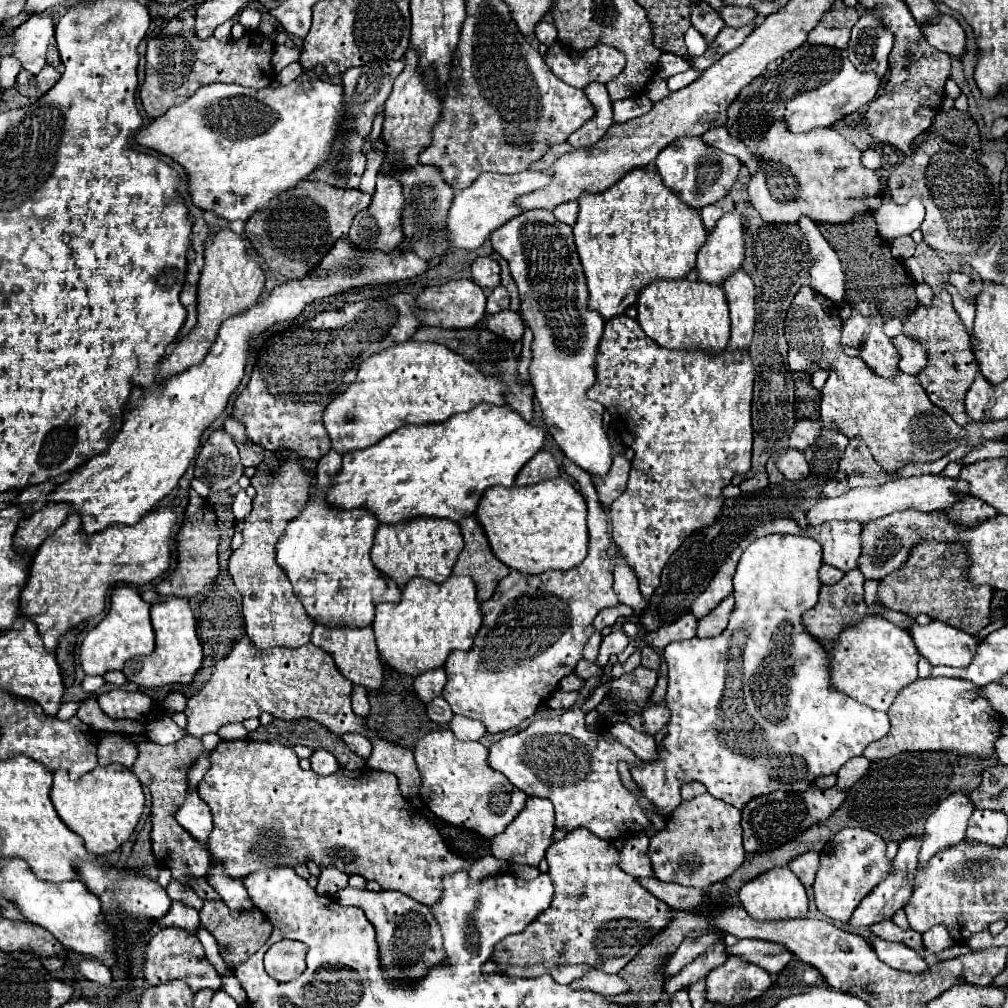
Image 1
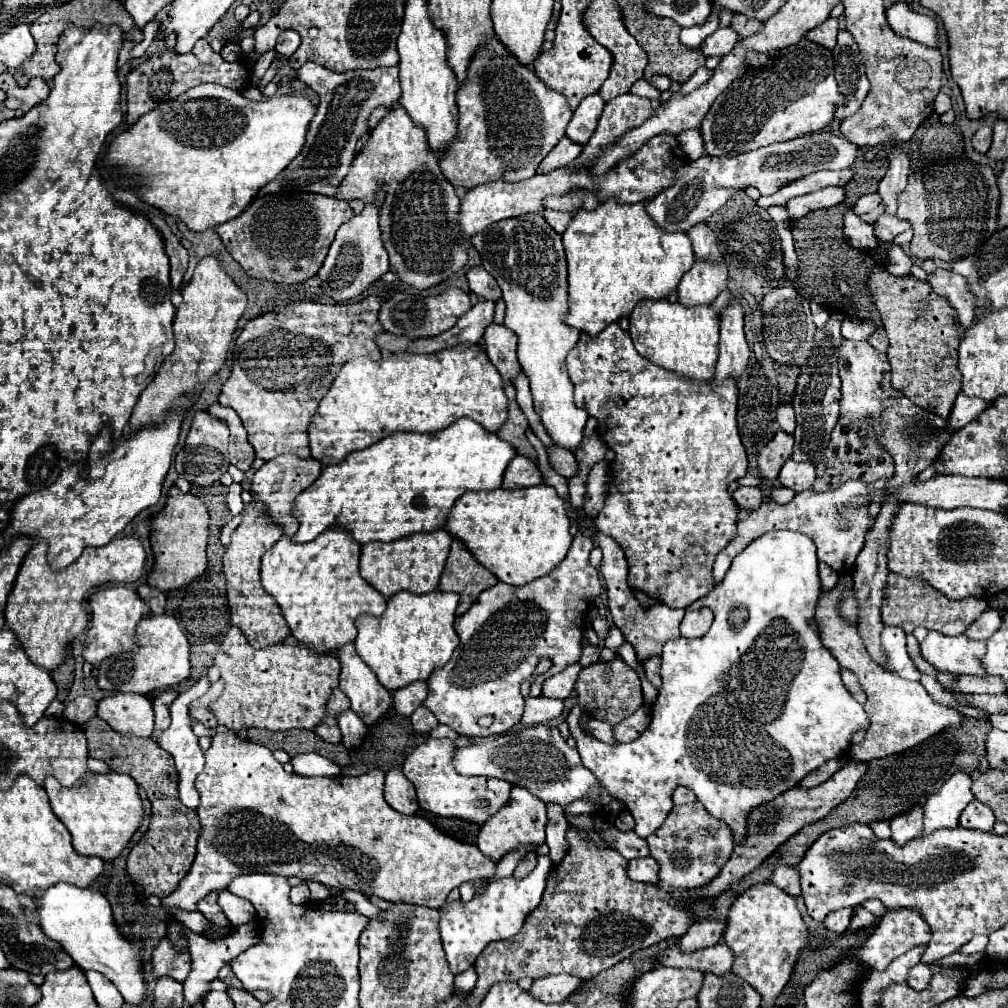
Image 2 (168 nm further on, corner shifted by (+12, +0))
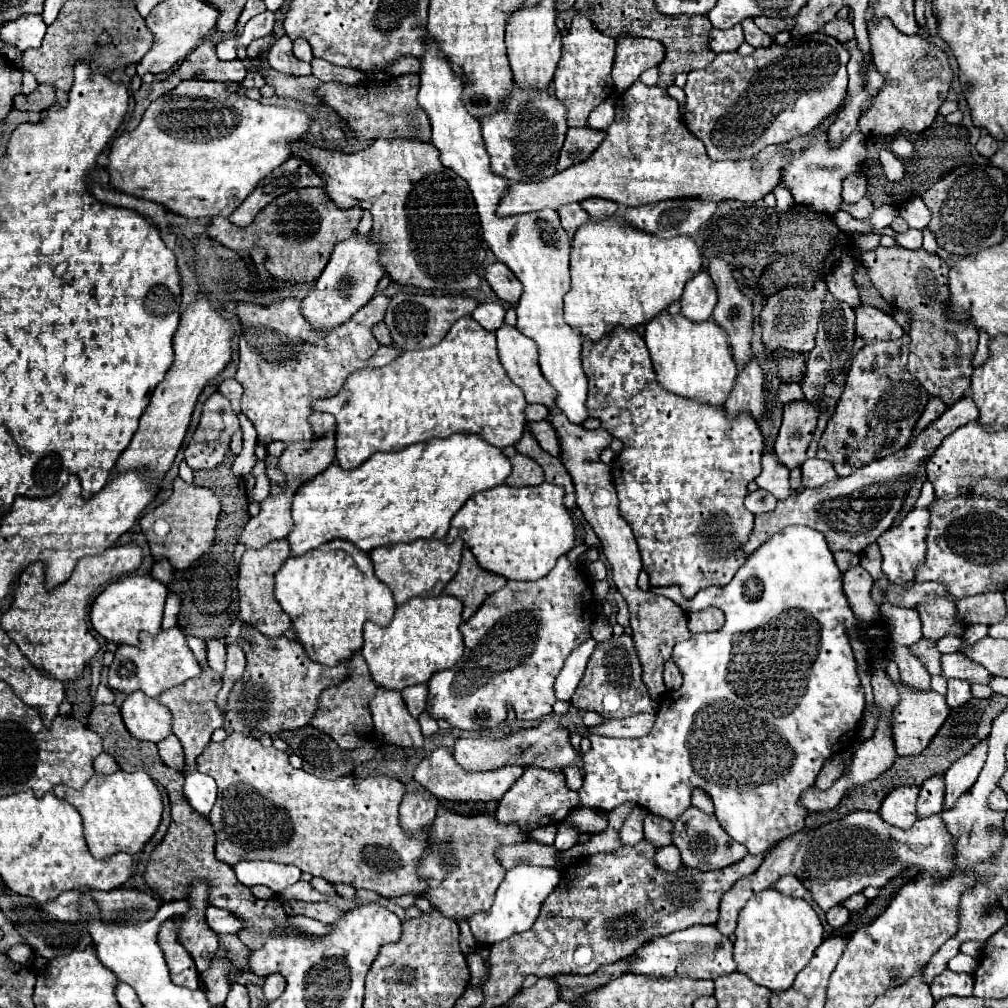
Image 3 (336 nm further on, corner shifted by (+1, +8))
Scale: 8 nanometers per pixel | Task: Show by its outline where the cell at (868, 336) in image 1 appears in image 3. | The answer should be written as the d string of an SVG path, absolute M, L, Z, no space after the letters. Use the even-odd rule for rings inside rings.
M907 335L893 341L875 341L855 357L845 381L845 391L817 447L817 459L831 462L839 477L905 447L917 419L925 411L929 393L907 371L907 345Z

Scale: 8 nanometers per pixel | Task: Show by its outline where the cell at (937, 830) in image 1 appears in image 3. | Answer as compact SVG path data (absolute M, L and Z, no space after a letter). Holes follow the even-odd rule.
M983 739L981 743L977 743L977 747L973 747L973 751L957 759L945 773L945 785L947 785L945 803L943 803L945 809L951 809L957 803L957 799L963 793L967 793L977 781L981 767L985 765L987 759L987 745L989 745L987 739Z

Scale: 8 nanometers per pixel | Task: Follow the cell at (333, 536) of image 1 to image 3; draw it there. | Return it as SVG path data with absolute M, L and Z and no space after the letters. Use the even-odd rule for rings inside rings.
M331 541L309 551L303 557L289 557L281 571L275 575L275 599L291 617L293 631L297 635L297 641L305 647L307 657L321 665L337 665L341 661L349 661L363 647L363 623L373 621L379 627L387 627L395 613L393 595L389 587L375 577L367 553L345 541Z

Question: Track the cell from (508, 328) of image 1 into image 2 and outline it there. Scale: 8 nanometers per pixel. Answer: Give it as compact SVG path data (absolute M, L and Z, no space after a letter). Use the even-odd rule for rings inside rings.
M490 323L484 331L484 349L492 365L500 371L502 379L512 381L518 373L518 359L516 359L516 335L498 323Z

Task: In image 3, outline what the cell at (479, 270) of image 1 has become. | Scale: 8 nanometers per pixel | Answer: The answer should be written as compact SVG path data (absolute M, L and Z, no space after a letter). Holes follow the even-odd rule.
M493 263L487 267L485 279L489 281L491 289L495 291L495 295L507 303L517 303L523 287L521 281L513 275L513 271L509 271L509 267L505 267L503 263Z

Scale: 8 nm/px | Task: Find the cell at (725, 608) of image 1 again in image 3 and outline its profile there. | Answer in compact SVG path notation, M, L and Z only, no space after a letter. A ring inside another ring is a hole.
M711 607L697 613L689 613L689 631L703 633L703 631L719 631L723 627L723 611Z

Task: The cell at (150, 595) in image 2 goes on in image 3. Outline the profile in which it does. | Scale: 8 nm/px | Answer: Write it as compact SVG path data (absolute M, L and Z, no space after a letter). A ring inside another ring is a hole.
M159 559L159 561L155 561L155 565L153 565L153 569L151 569L151 575L157 579L157 581L161 581L161 583L171 583L171 577L173 577L173 567L171 567L171 563L167 561L167 559Z

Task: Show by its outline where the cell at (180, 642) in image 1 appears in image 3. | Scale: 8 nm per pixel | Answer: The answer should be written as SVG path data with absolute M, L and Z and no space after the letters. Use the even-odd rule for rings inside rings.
M179 627L159 631L157 635L141 633L139 635L139 645L119 645L115 651L115 659L109 667L109 687L115 691L121 691L125 695L133 691L143 691L149 697L159 697L163 691L185 683L191 677L197 677L201 673L201 667L187 647L185 635L181 633Z

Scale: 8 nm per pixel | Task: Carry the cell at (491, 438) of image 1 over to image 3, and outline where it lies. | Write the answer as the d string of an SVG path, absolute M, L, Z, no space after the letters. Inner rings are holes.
M451 435L449 439L433 439L433 441L427 441L427 443L417 443L417 445L411 445L411 447L405 447L401 451L393 451L393 453L375 453L371 459L367 459L363 465L351 469L351 471L345 471L341 469L337 463L329 465L321 475L309 479L309 483L303 483L299 489L297 489L297 495L293 495L293 503L291 503L291 515L293 515L293 533L287 535L287 541L289 541L289 547L291 547L291 557L297 557L297 555L305 555L313 549L317 549L319 545L327 543L327 541L335 541L335 539L343 539L343 541L349 541L353 543L357 549L361 549L363 553L369 553L373 551L375 547L383 547L383 545L389 545L389 543L413 543L417 539L445 539L447 531L449 531L449 523L453 519L453 515L465 505L465 501L469 497L473 497L475 493L481 493L485 489L493 489L497 485L501 485L507 475L511 473L511 463L509 459L501 453L501 449L485 443L481 437L477 435Z

